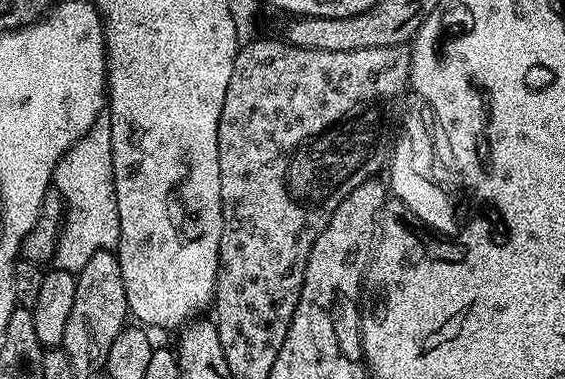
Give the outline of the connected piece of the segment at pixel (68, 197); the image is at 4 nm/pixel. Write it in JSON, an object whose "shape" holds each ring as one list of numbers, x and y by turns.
{"shape":[[101,115,96,118,92,129,74,147,64,152,64,157,56,165,54,188,64,196,64,224,60,230,60,242,56,248,54,265,57,269,65,269,78,274,86,266,87,260,95,252,103,249,115,250,120,241,120,220,118,219,118,203,116,202,116,188,112,178,112,140,110,139,111,120]]}

